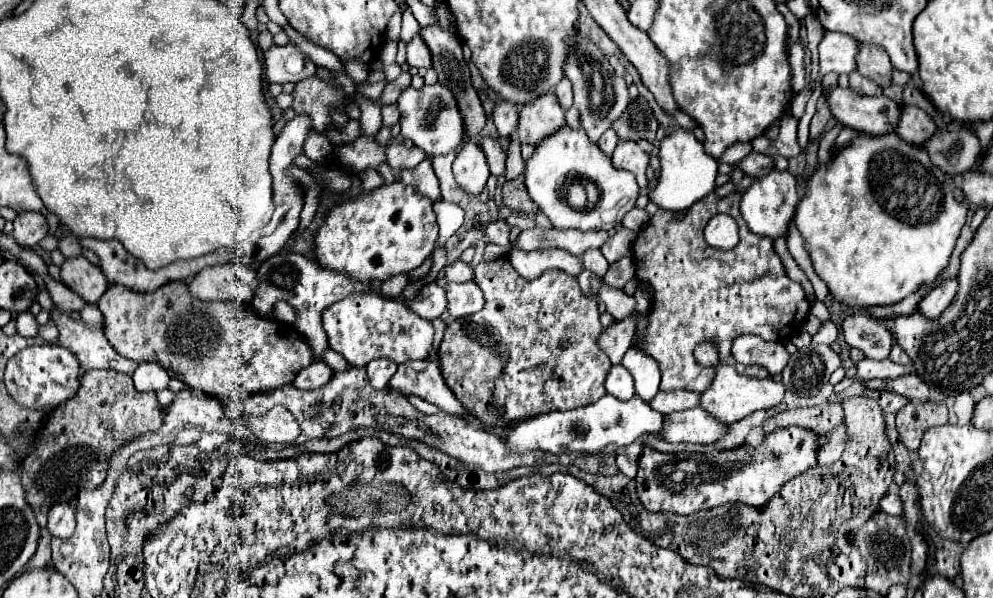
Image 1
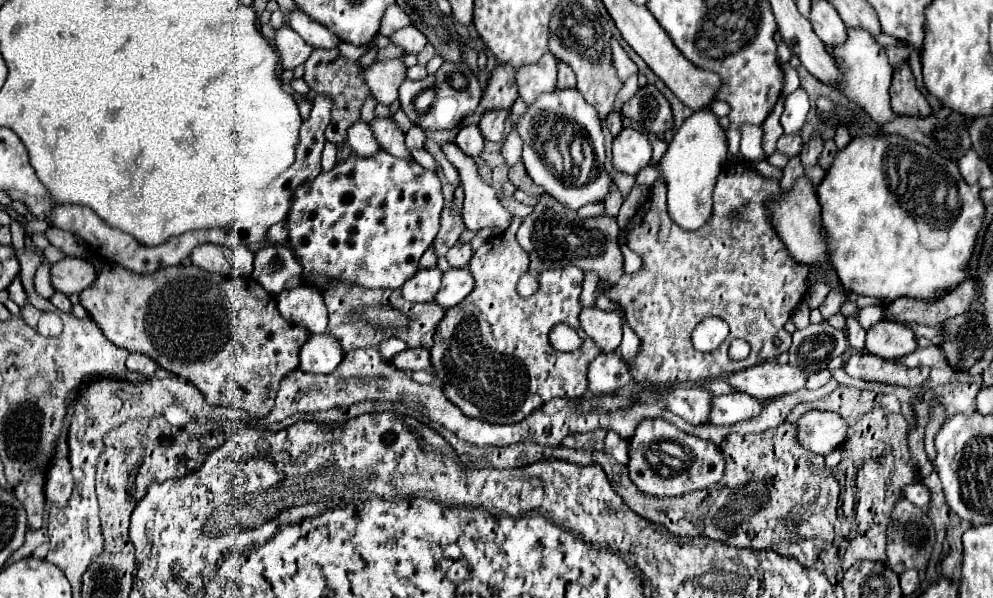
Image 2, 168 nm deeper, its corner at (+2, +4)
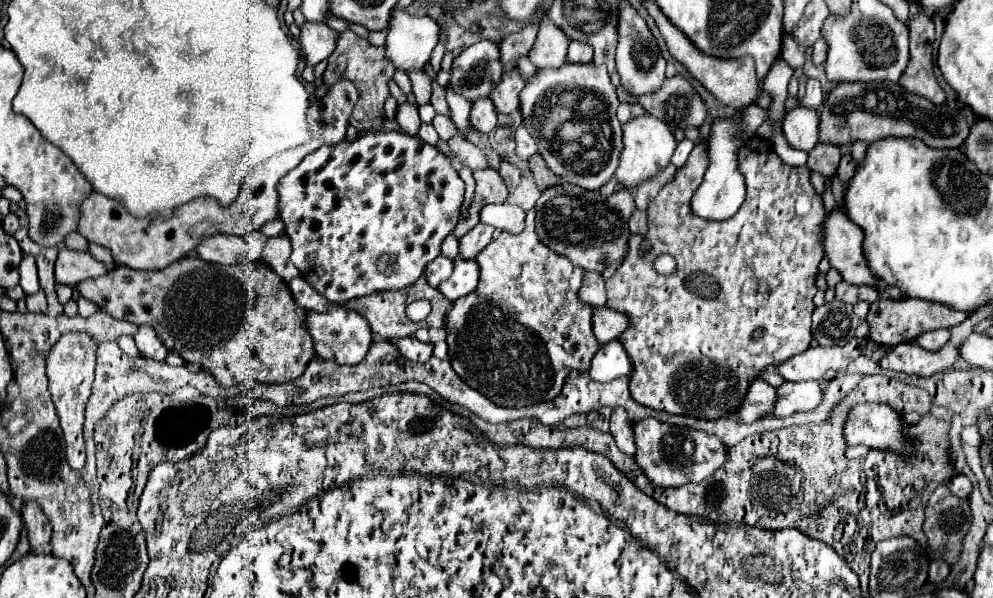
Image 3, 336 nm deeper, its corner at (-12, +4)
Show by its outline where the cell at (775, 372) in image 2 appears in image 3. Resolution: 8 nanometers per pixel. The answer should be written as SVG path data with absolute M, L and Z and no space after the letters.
M852 338L842 346L812 346L806 352L782 362L780 374L790 382L822 380L828 370L846 370L846 366L862 354L866 342L866 338Z

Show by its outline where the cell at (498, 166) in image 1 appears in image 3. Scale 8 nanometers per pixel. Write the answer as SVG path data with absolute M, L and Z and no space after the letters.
M516 68L502 72L500 82L494 84L494 88L490 92L490 98L496 104L496 110L498 112L514 112L520 106L518 94L522 88L524 88L524 78L520 76L520 72Z

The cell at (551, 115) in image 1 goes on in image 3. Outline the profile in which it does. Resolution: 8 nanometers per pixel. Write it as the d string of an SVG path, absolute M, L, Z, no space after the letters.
M544 18L540 24L538 38L530 50L530 60L536 68L558 68L562 60L566 60L566 48L568 48L568 36L562 28L558 28L552 20Z

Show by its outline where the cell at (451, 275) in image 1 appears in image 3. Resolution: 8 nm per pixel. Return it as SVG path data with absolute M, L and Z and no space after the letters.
M478 222L470 232L460 238L460 256L462 258L476 258L492 240L494 226Z

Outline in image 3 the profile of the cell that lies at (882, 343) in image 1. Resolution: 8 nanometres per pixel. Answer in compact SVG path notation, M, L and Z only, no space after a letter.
M942 328L942 330L934 330L934 332L926 332L922 336L918 336L914 342L920 344L922 348L926 350L940 350L946 342L950 340L950 330L948 328Z

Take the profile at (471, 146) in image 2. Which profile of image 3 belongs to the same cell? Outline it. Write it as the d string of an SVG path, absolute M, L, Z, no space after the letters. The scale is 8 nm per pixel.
M490 98L474 100L472 102L472 112L470 112L470 122L472 122L472 126L478 132L488 134L496 126L496 108L494 108L494 102Z

